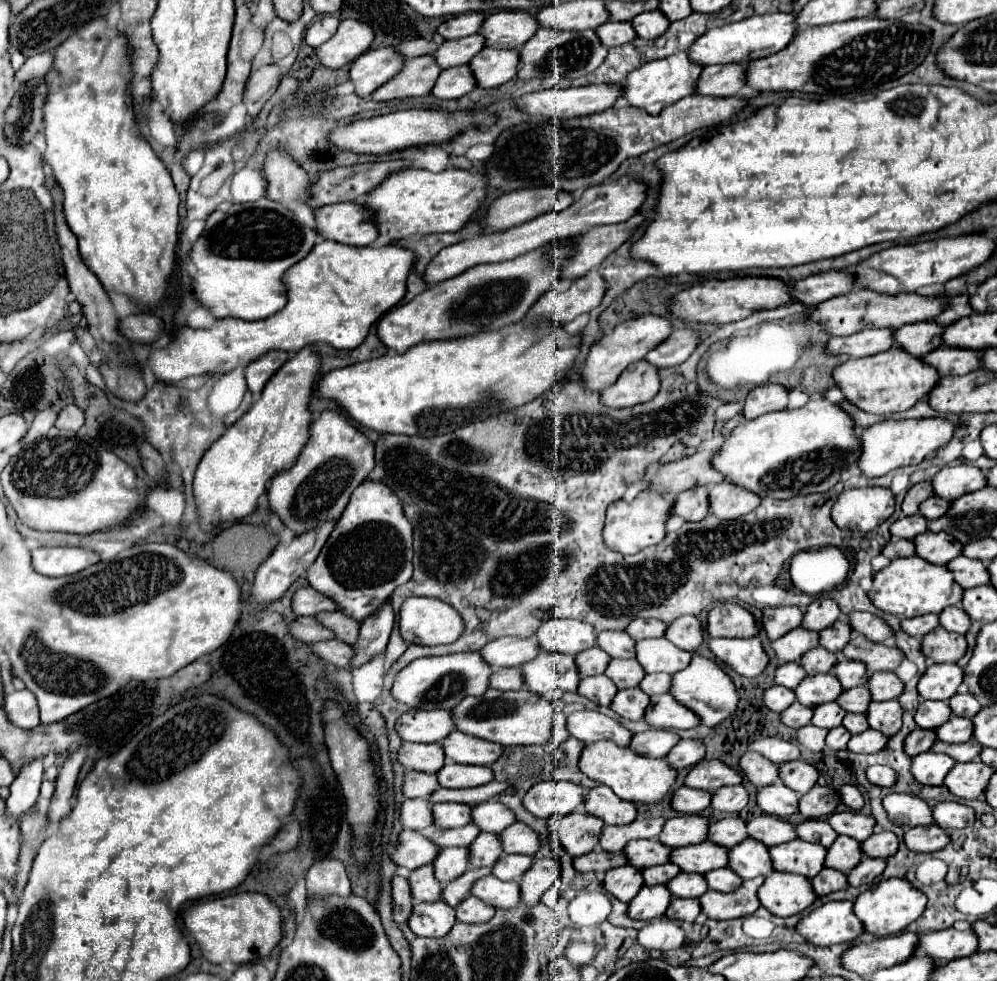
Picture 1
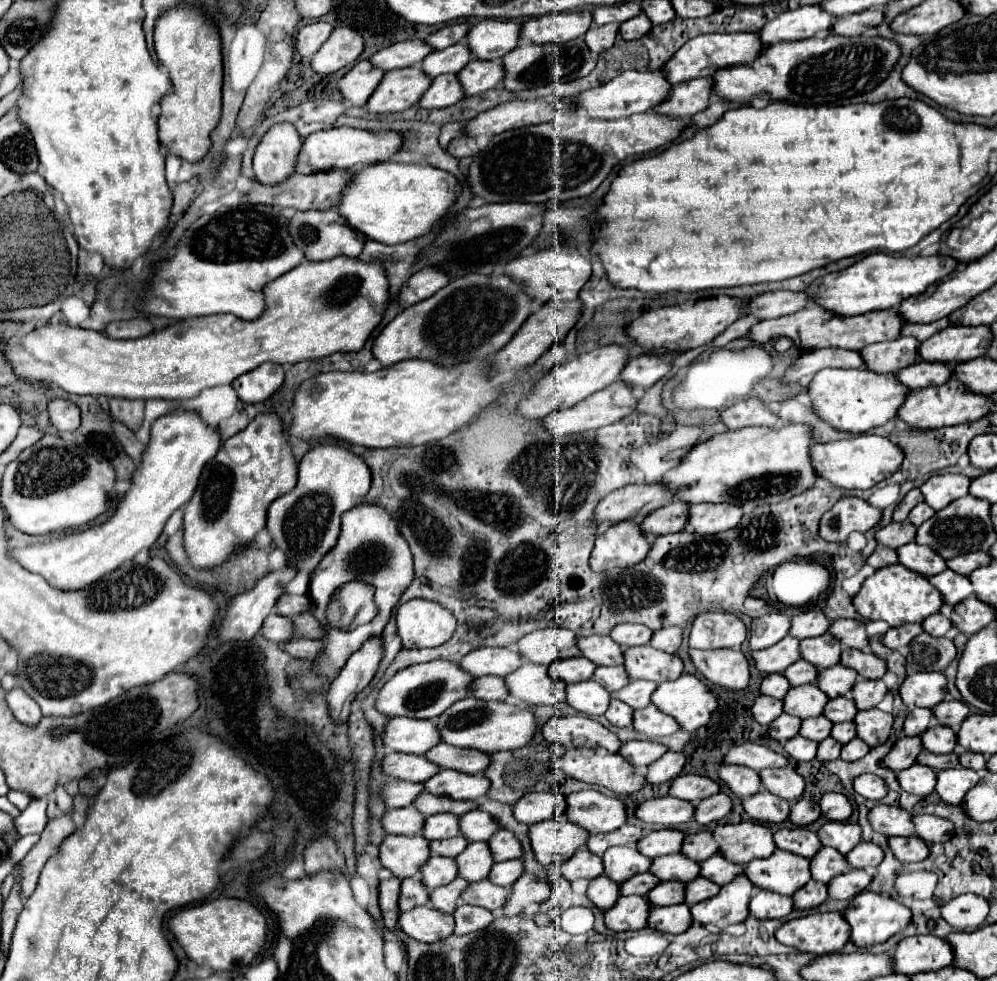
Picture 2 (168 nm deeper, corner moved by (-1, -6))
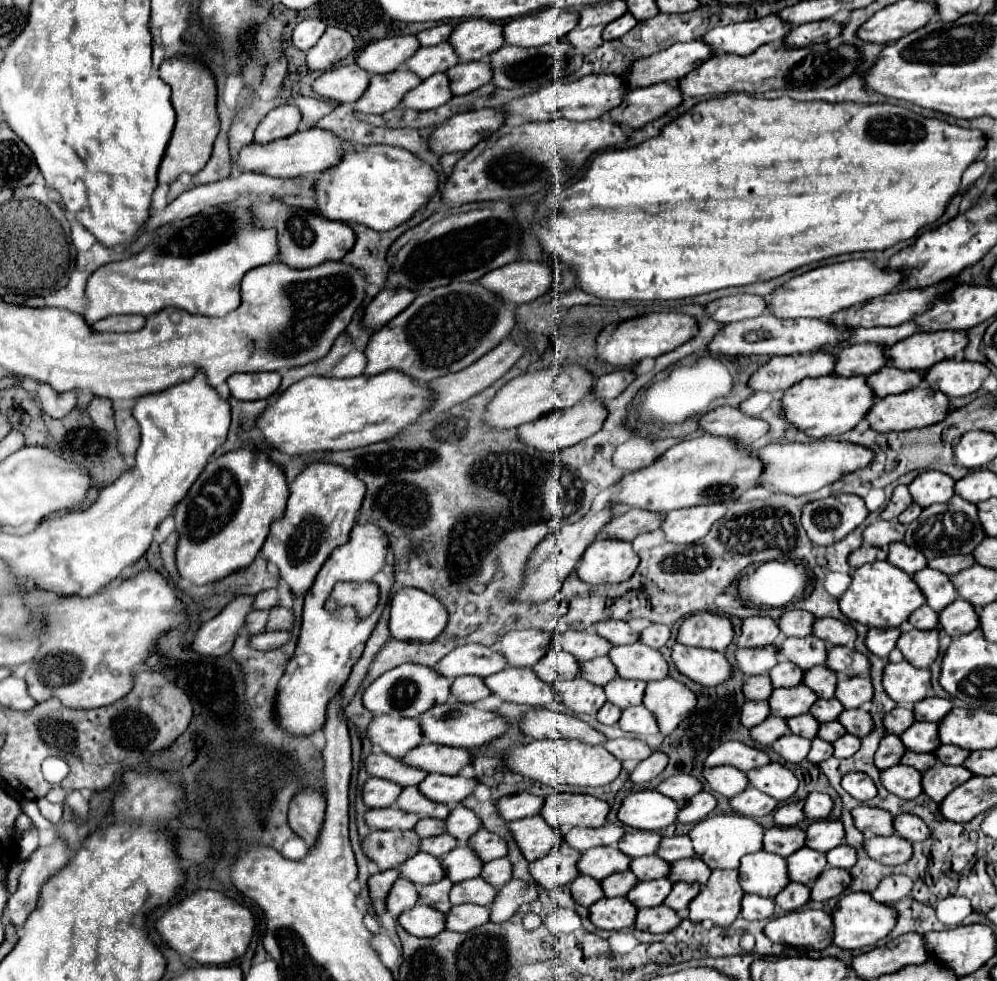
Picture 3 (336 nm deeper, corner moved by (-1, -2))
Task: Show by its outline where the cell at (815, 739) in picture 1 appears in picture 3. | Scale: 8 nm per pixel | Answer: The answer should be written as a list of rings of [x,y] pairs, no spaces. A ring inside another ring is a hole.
[[[788,732],[778,742],[774,742],[774,750],[788,762],[802,762],[810,752],[810,740]]]

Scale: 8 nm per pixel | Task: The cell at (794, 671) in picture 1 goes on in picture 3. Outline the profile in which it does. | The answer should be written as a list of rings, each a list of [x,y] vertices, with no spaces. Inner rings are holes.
[[[748,676],[742,690],[748,700],[768,700],[774,686],[770,684],[768,676]]]

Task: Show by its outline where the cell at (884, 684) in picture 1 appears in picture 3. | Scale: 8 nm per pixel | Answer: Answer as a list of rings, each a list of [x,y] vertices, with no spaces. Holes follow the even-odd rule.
[[[856,676],[856,678],[842,678],[836,686],[834,694],[844,708],[860,708],[862,704],[870,702],[874,698],[872,680],[868,676]]]

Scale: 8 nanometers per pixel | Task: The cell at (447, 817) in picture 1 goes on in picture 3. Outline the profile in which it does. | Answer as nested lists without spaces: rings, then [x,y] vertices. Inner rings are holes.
[[[422,818],[418,824],[416,824],[416,834],[420,838],[430,838],[430,836],[438,836],[438,834],[444,834],[446,832],[446,822],[444,820],[434,820],[434,818]]]

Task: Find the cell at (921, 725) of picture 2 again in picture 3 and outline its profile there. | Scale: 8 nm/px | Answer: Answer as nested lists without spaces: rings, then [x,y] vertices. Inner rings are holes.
[[[896,706],[892,712],[886,714],[884,718],[884,726],[890,734],[902,734],[906,732],[906,728],[910,728],[910,724],[914,722],[914,712],[908,706]]]

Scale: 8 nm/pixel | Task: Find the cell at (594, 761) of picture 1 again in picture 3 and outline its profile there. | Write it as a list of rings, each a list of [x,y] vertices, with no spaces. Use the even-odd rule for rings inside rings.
[[[532,740],[510,748],[506,758],[508,768],[522,776],[538,780],[550,786],[574,784],[574,786],[606,786],[622,770],[622,762],[614,758],[604,746],[590,746],[580,740]]]

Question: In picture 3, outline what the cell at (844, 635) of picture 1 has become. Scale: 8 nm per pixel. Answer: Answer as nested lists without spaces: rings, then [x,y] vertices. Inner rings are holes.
[[[814,634],[806,638],[786,638],[782,654],[802,670],[808,670],[816,664],[826,664],[826,642],[818,640]]]

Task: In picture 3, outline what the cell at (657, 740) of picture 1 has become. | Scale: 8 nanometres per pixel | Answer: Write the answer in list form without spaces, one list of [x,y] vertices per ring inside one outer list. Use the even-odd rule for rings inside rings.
[[[618,738],[618,740],[608,740],[604,744],[604,748],[608,752],[612,752],[618,760],[646,760],[654,750],[642,742],[642,740],[636,740],[636,738]]]

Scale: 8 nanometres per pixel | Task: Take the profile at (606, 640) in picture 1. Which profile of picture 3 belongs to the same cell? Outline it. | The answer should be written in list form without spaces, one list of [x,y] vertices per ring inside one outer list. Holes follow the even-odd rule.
[[[584,630],[584,632],[564,632],[564,634],[558,634],[554,638],[556,646],[560,650],[566,650],[570,652],[572,656],[576,656],[580,662],[586,662],[586,660],[592,660],[592,658],[598,658],[598,656],[608,656],[612,644],[598,636],[596,632],[590,632],[590,630]]]

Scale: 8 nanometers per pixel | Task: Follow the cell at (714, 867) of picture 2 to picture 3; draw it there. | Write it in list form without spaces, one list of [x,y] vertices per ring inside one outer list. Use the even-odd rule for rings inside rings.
[[[686,858],[686,860],[678,860],[672,864],[670,876],[668,880],[672,882],[698,882],[698,884],[706,884],[706,880],[710,878],[710,868],[706,868],[706,864],[702,864],[702,860],[698,858]]]

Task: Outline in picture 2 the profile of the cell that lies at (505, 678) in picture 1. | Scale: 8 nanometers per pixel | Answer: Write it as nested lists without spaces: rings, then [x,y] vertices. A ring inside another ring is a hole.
[[[482,676],[478,680],[472,680],[470,694],[480,700],[504,700],[508,696],[504,678],[496,676]]]

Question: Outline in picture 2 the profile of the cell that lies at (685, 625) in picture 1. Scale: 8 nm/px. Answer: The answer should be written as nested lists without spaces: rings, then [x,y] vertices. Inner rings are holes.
[[[672,626],[672,628],[662,628],[662,630],[654,632],[652,640],[650,640],[650,646],[674,654],[678,650],[680,642],[682,642],[682,628],[680,626]]]

